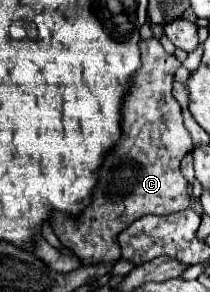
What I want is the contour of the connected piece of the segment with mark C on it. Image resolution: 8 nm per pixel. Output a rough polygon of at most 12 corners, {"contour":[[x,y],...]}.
{"contour":[[155,37],[123,101],[123,135],[91,205],[51,221],[85,265],[117,235],[191,201],[193,143],[171,95],[181,63]]}

